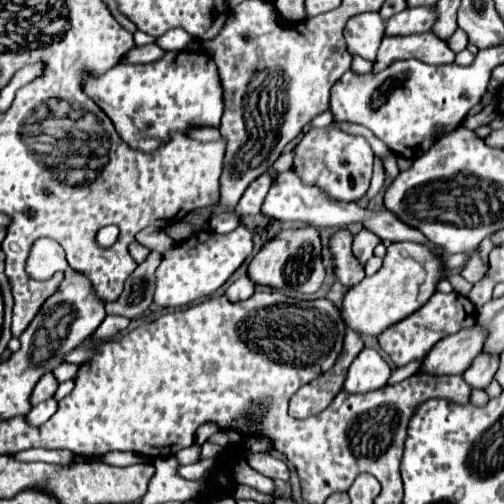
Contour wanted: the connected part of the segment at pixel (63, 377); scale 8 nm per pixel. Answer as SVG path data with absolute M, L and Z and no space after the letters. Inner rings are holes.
M62 363L56 367L52 373L59 383L65 382L67 380L72 380L79 369L79 365L71 363Z

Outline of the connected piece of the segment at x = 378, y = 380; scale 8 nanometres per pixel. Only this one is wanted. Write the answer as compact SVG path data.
M363 349L351 363L347 381L343 385L349 393L367 393L387 385L391 377L391 367L375 349Z

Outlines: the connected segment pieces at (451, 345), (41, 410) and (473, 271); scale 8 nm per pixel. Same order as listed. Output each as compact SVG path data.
M475 323L473 327L461 329L445 339L441 339L423 359L421 371L441 373L441 375L461 375L471 361L483 351L487 331Z
M51 397L51 399L35 405L35 407L29 411L27 421L29 421L31 425L43 425L55 411L57 411L57 401Z
M477 248L470 254L469 260L460 274L472 284L472 278L484 277L488 268L489 264L481 259Z

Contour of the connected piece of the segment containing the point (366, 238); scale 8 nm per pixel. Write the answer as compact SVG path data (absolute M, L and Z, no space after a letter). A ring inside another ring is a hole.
M361 229L359 235L355 235L353 239L353 257L359 261L361 267L365 267L365 263L373 257L373 249L379 243L377 237L373 237L373 233L369 233L367 229Z

